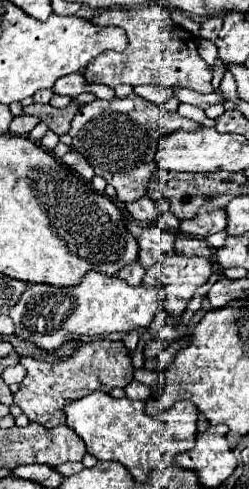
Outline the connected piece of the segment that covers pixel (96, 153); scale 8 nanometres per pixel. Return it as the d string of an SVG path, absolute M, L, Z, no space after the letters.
M131 94L127 98L115 96L111 102L95 100L91 104L83 104L71 120L69 134L73 138L73 148L81 156L85 156L85 160L89 160L95 174L103 176L111 186L115 186L117 198L127 204L147 194L151 174L153 170L157 170L157 138L163 138L165 134L175 130L197 128L197 122L191 122L177 112L165 112L161 106Z

